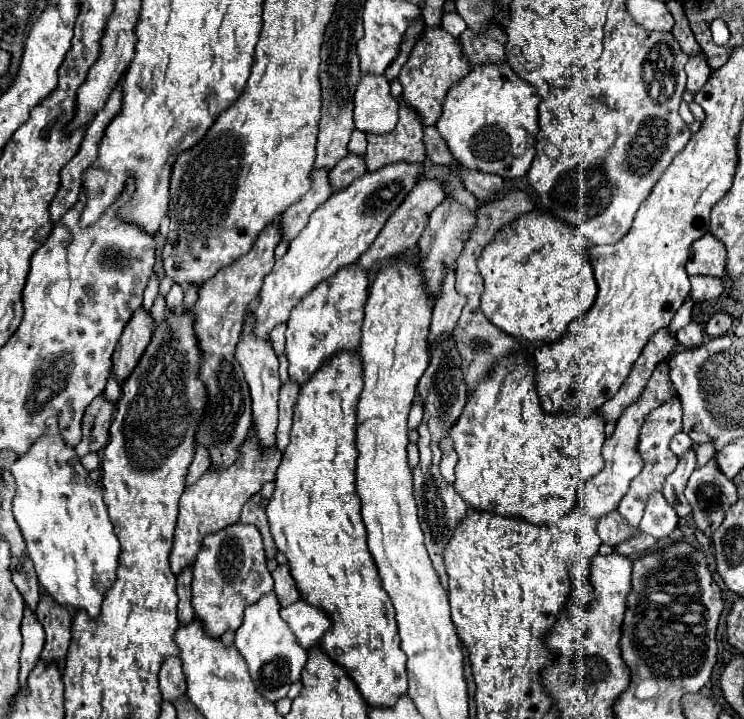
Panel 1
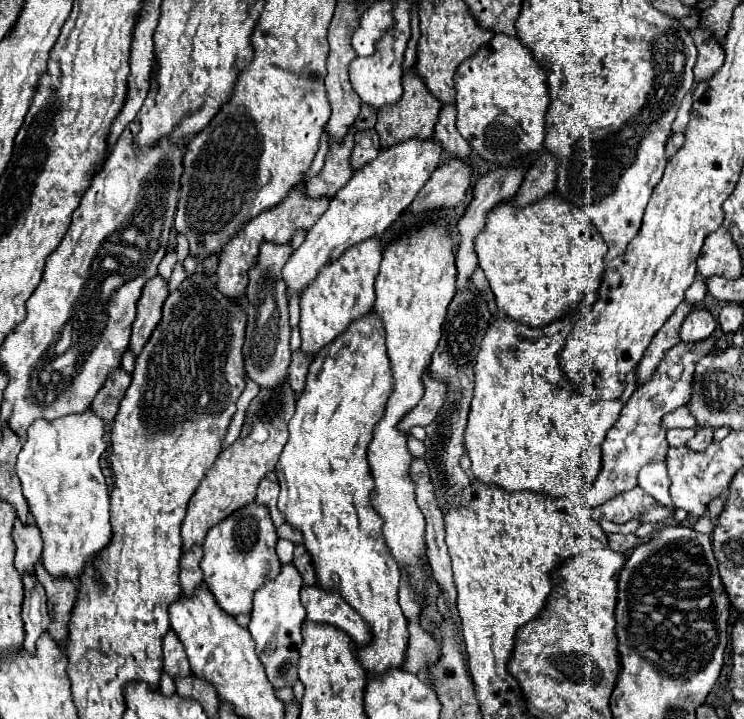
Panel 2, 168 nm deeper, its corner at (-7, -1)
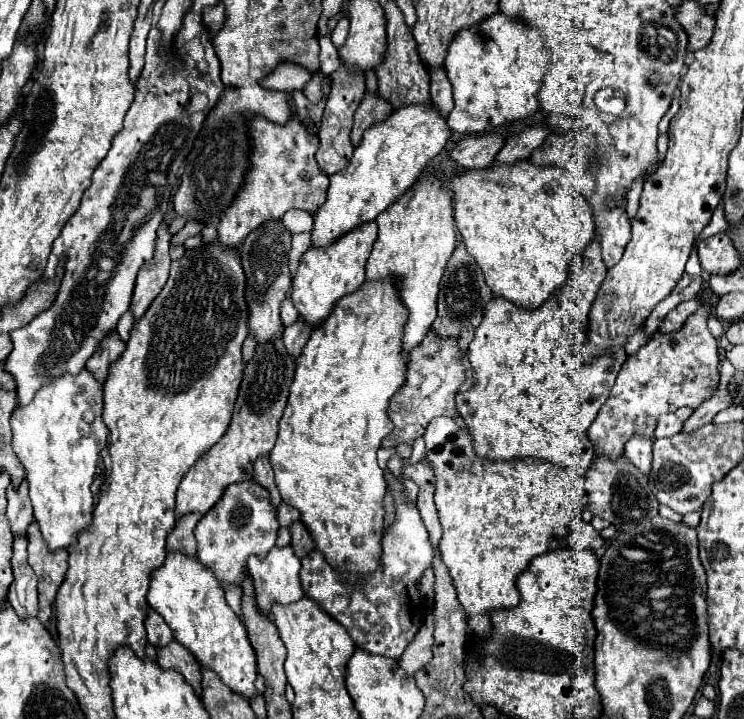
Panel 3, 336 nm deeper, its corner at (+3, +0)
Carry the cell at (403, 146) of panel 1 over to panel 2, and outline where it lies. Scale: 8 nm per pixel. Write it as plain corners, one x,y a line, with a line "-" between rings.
415,71
403,75
403,97
401,97
401,101
395,107
387,107
387,109
381,109
377,113
375,131
379,135
381,149
389,149
389,147
403,143
407,139
427,141
433,135
433,127
435,127
437,117
439,117
439,109
441,109
441,103
429,93
429,89
425,87
425,83
421,81
421,77

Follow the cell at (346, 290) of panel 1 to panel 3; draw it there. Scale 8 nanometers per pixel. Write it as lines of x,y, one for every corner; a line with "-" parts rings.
365,222
345,234
345,238
337,238
329,250
313,250
313,246
301,256
297,274
293,278
293,304
299,310
299,316
305,318
309,326
319,326
323,318
327,318
335,306
335,302
357,290
365,282
365,264
371,254
371,246
377,238
377,222

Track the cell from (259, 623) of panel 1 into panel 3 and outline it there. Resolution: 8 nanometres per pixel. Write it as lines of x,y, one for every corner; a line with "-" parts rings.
291,544
275,546
263,560
249,558
249,574
255,582
257,606
269,614
271,604
291,604
303,596
299,570
301,560
293,554

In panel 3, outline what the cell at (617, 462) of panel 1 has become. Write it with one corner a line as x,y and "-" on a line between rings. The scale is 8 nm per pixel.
701,302
701,310
691,314
681,330
673,334
657,332
645,346
627,356
609,400
601,406
589,428
589,438
597,454
617,458
633,434
653,438
659,414
669,414
681,406
697,408
705,398
711,398
719,382
719,348
707,330
709,312
711,306

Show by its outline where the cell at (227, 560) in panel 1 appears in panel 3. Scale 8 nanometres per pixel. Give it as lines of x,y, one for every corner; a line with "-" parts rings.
243,480
233,486
225,486
225,494
221,496
221,502
209,510
209,514
203,514
203,518
197,522
195,536
197,536
197,558
213,570
217,580
241,584
243,572
247,568
247,558
251,554
265,558
269,550
275,546
277,540
277,510
273,510
269,502
269,490
265,490
261,484
253,480

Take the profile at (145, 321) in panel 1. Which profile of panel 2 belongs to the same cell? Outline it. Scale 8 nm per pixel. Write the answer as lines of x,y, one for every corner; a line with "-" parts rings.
159,275
147,281
143,295
137,303
137,319
133,325
131,345
129,345
129,351
133,351
135,357
141,353
141,347
145,347
147,339
151,337
153,329
157,327
157,323
161,319
161,307
165,303
167,295
169,295
167,283

